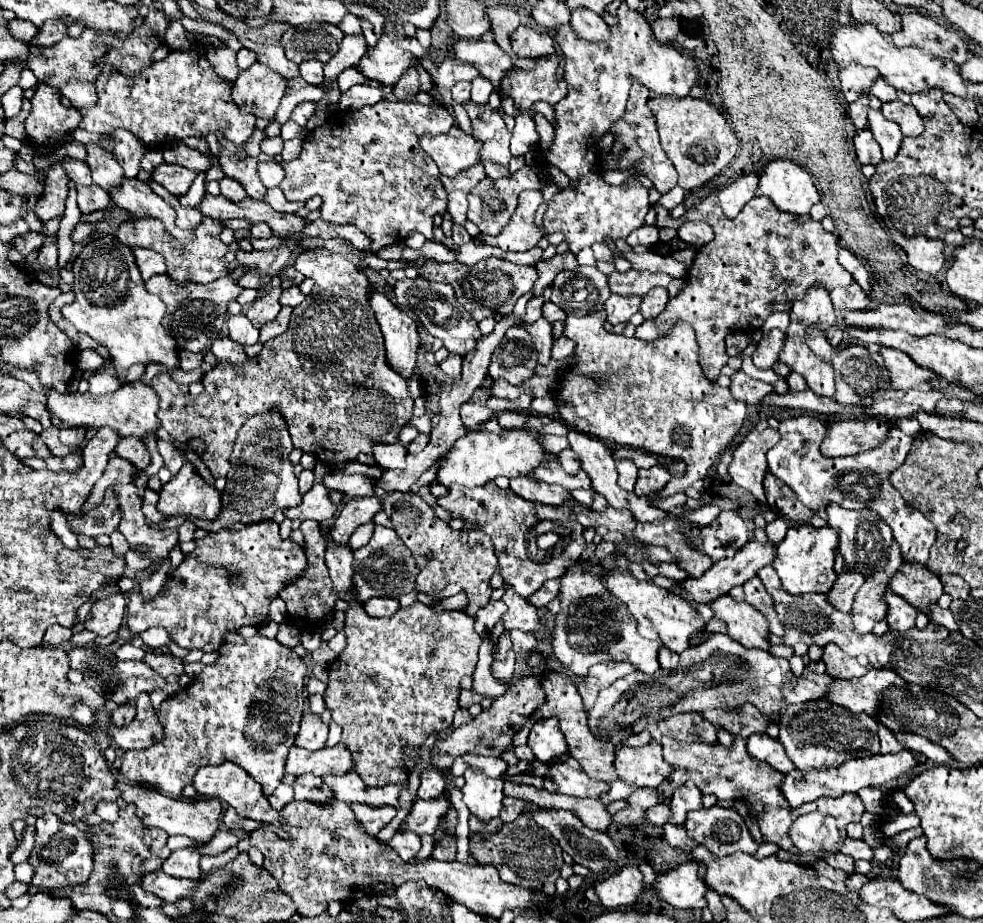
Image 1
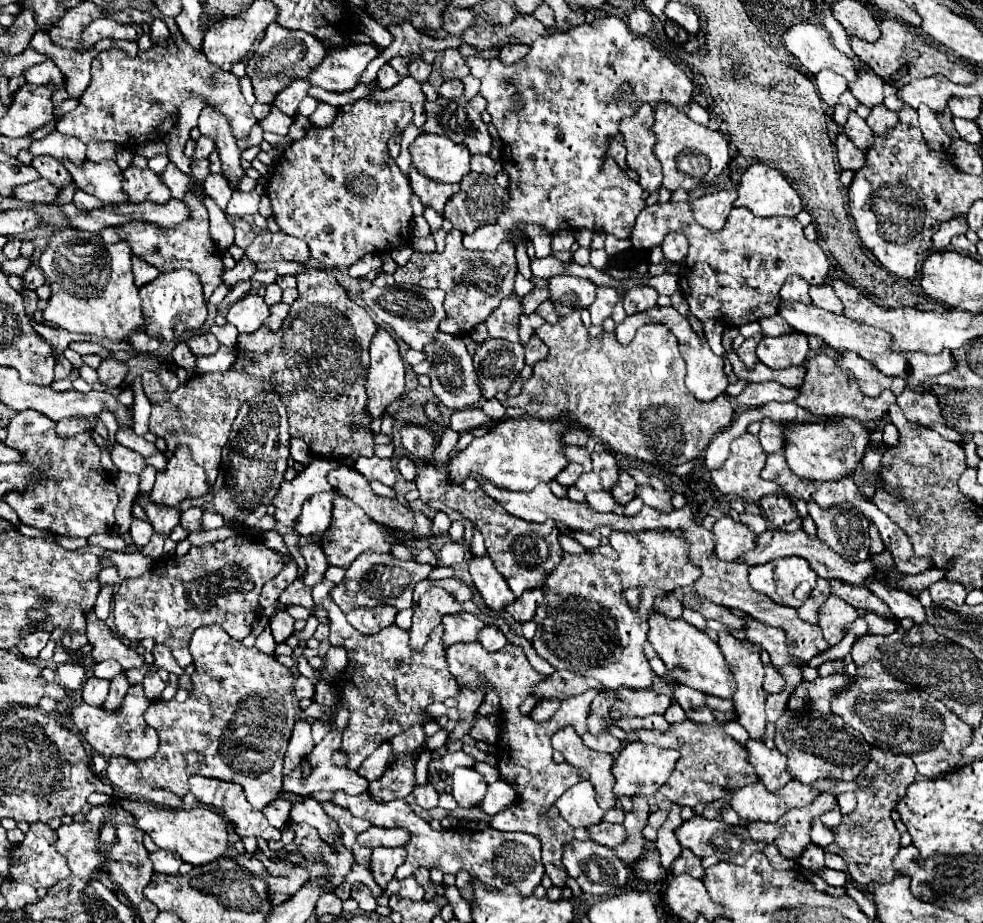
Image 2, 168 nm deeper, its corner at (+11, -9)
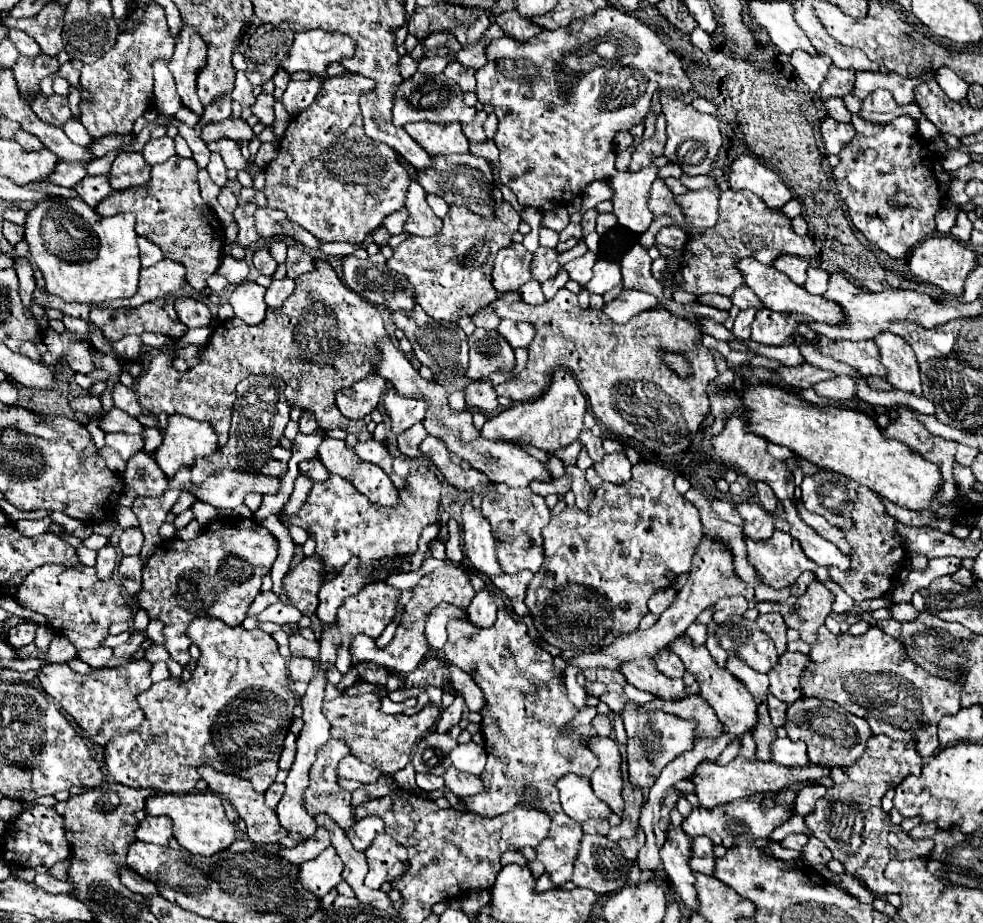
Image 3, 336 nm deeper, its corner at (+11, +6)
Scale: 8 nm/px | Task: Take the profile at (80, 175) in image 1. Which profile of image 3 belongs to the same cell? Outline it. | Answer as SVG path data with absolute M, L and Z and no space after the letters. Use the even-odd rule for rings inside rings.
M19 130L19 132L15 134L15 140L17 140L25 150L43 150L43 142L41 142L37 136L27 134L25 130Z

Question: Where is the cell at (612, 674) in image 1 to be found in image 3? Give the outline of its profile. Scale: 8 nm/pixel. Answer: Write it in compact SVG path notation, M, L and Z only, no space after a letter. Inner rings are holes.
M503 610L497 612L497 622L491 628L479 630L469 620L455 620L449 622L447 634L445 654L449 662L467 672L487 698L487 708L481 712L481 732L487 750L487 766L481 774L485 792L463 798L465 806L469 812L495 818L519 806L523 788L535 788L543 812L551 818L551 834L539 844L537 858L553 884L561 886L571 880L583 830L577 820L571 820L563 812L555 784L569 772L587 778L593 774L599 760L579 738L595 734L595 730L591 730L591 726L581 726L565 738L559 736L559 730L571 722L579 708L569 702L564 682L553 673L554 657L537 648L529 638L527 628L513 622Z

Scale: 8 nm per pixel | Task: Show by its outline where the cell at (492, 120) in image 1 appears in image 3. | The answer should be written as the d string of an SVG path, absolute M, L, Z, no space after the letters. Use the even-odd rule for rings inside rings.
M415 72L409 80L403 80L393 106L393 124L405 126L407 122L435 122L435 124L469 124L477 116L475 106L463 102L463 90L455 82L439 82L435 76Z

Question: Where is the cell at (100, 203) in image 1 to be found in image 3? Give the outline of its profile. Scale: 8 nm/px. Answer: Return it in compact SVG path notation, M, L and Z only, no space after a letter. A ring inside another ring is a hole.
M85 176L77 186L75 186L79 198L95 208L101 200L105 200L111 194L109 178L107 176Z

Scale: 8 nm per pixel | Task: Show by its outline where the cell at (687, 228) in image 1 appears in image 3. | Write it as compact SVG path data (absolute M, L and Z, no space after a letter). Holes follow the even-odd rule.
M675 224L661 228L657 234L657 244L665 244L673 250L681 250L685 246L685 242L687 242L687 234Z

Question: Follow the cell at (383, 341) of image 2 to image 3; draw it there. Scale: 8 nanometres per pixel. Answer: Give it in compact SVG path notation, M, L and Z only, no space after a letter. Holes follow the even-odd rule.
M373 372L363 380L355 382L353 386L349 386L347 390L337 392L335 404L343 416L351 420L361 420L363 416L371 414L377 408L385 390L387 390L387 380L383 380L383 376Z

